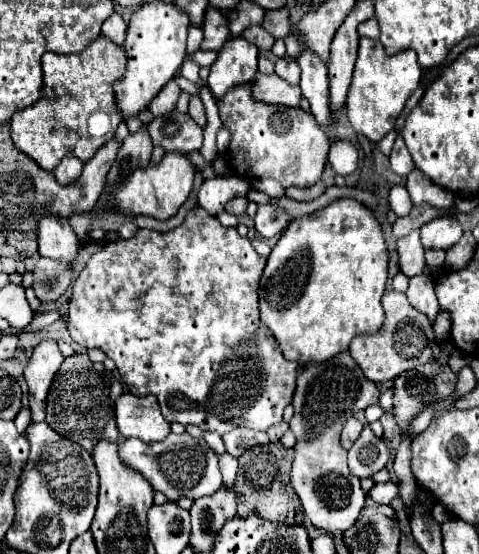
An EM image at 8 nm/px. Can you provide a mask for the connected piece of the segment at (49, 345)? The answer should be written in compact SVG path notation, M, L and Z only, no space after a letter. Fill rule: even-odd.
M42 341L40 345L34 347L34 353L24 369L24 379L28 383L28 395L30 395L32 421L36 423L44 421L46 417L46 395L62 361L64 355L60 353L58 345L54 341Z

